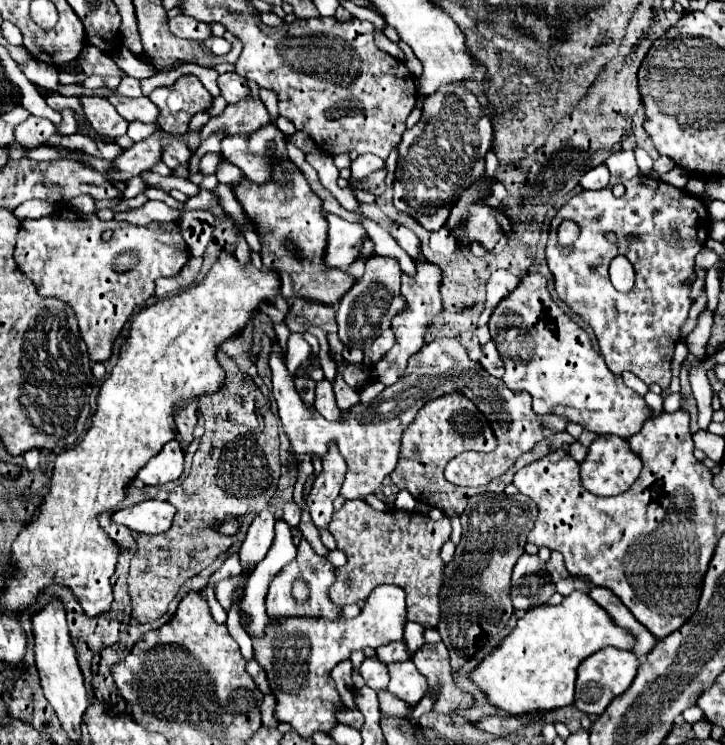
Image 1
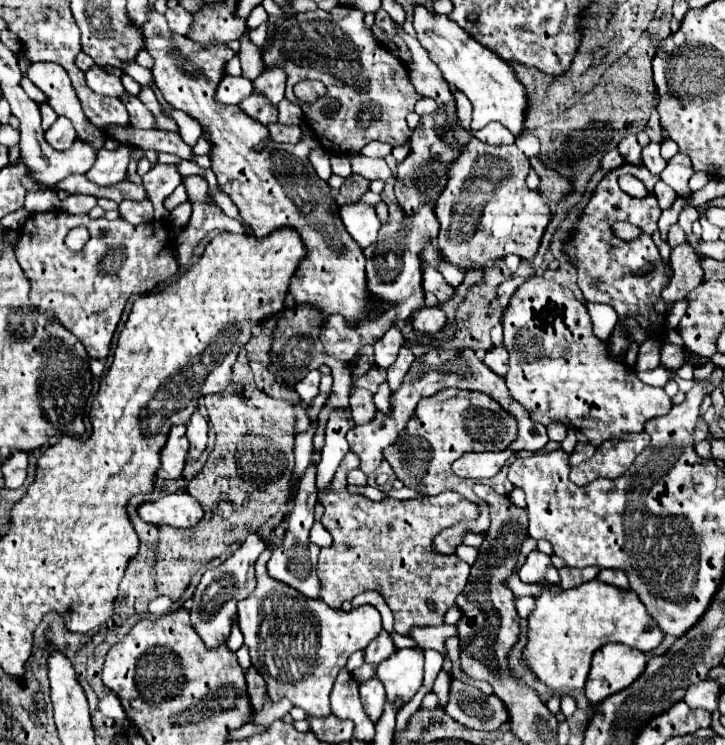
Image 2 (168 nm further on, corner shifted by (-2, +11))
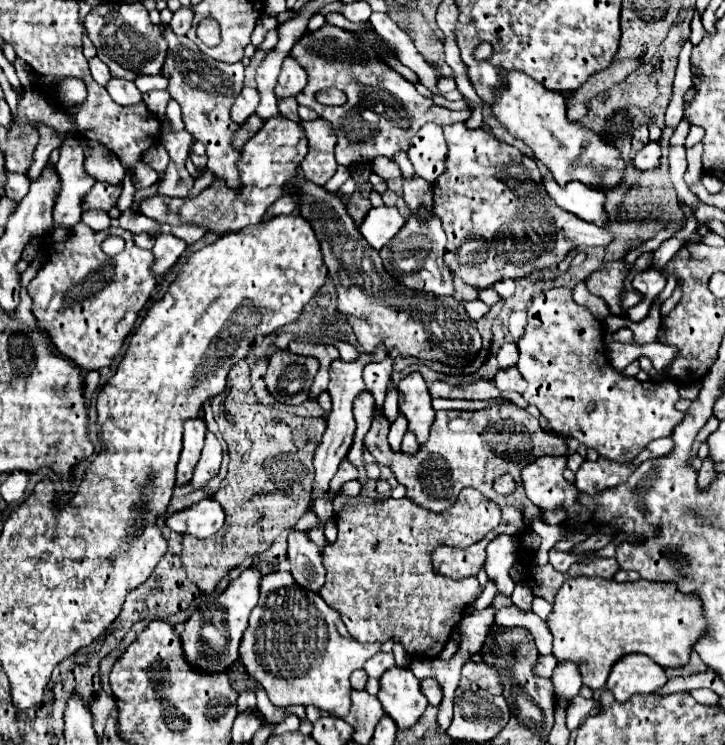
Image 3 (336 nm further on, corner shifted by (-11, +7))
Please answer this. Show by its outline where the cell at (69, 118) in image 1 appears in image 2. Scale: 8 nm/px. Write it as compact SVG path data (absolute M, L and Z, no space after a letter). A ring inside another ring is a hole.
M58 116L58 120L46 132L46 142L52 144L56 150L68 150L72 146L74 138L76 138L76 132L74 132L70 120L64 116Z

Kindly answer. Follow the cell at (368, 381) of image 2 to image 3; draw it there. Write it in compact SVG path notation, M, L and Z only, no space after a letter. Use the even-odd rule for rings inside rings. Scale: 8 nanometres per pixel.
M395 389L395 393L387 392L386 398L384 401L384 413L385 416L388 418L389 422L392 423L393 420L397 417L399 412L399 405L398 405L398 391Z

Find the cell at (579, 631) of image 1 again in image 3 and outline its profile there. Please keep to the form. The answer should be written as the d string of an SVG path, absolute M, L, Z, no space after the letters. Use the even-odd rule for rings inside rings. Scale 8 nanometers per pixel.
M585 576L569 578L561 586L547 626L553 634L553 656L557 662L575 662L583 684L593 690L603 688L611 666L631 652L647 654L663 668L687 664L695 640L707 628L699 598L681 594L675 590L675 584L647 580L619 584Z

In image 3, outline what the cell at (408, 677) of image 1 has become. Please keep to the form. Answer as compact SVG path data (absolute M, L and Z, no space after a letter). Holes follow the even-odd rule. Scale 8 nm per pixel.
M391 668L381 676L377 694L383 710L395 720L397 728L411 728L427 708L421 680L409 668Z

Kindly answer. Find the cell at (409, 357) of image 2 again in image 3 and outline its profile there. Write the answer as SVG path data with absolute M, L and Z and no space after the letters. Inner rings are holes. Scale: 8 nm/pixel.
M421 372L405 374L399 384L399 410L407 416L407 430L415 432L417 442L423 444L429 436L431 422L435 418L435 410L431 408L431 396L427 392L427 382Z

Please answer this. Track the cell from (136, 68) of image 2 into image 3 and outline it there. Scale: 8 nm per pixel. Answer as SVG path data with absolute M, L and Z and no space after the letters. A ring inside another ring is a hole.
M169 100L165 116L171 120L173 130L181 130L181 128L183 128L183 120L181 120L181 108L179 108L179 104L177 104L175 100Z

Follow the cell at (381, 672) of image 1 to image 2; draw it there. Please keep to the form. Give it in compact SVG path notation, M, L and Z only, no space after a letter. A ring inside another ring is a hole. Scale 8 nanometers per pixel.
M376 676L360 686L360 698L362 698L362 704L364 704L364 710L366 710L368 718L374 724L378 724L378 720L382 716L384 702L386 702L386 694L384 694L384 688L382 688L380 680L376 680Z

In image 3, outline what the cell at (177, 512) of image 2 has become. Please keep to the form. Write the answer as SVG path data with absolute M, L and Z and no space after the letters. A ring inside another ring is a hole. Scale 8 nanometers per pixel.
M203 498L201 502L171 514L165 524L179 534L191 534L197 538L209 538L221 530L225 522L225 512L213 498Z

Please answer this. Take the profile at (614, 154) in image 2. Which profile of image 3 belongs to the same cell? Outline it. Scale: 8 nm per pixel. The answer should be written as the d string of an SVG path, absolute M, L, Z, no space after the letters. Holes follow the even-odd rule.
M649 142L643 150L639 150L633 158L633 166L635 170L649 170L655 168L659 164L659 156L661 156L661 148L659 142Z

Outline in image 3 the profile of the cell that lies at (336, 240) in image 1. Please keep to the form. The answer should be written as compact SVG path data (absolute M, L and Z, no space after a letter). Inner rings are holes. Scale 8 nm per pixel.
M381 206L367 212L363 222L359 224L359 232L375 250L381 250L401 230L403 224L405 218L395 206Z

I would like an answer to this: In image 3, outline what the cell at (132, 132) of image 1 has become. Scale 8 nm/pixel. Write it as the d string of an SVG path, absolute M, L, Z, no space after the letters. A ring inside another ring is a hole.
M113 78L109 84L107 84L107 92L111 94L111 98L121 104L121 106L131 106L131 104L137 104L141 102L143 94L137 90L135 82L127 82L127 80L117 80Z

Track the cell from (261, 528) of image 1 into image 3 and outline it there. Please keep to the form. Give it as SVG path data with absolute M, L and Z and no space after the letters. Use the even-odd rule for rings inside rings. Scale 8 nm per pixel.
M247 568L241 572L239 578L231 580L229 586L215 598L215 608L197 608L191 618L185 624L185 630L181 632L183 652L189 660L189 664L197 666L205 672L219 672L229 670L237 658L239 658L239 642L243 638L243 632L247 630L249 612L255 608L259 600L259 580L263 574L257 568Z

